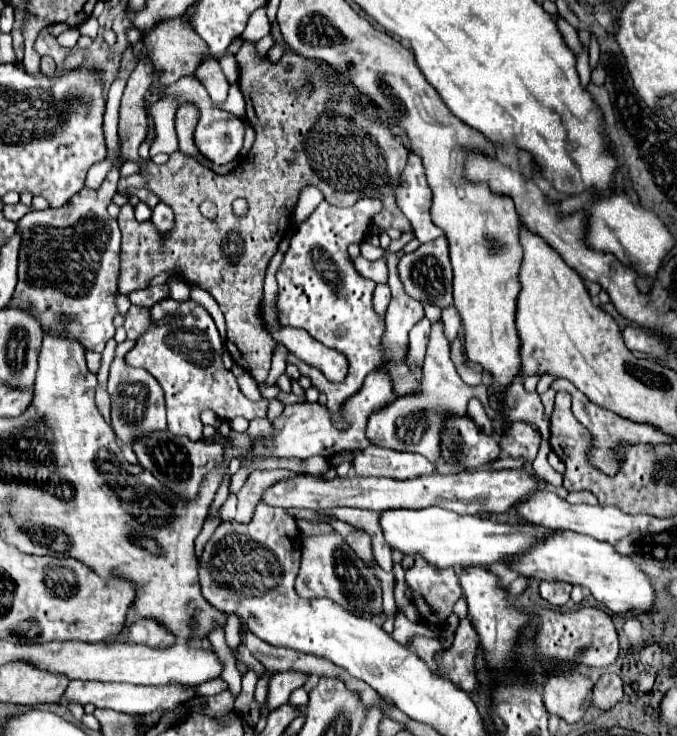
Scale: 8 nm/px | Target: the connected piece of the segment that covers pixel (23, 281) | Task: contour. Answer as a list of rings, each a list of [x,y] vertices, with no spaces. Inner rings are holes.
[[[116,150],[116,158],[118,162],[114,164],[114,168],[108,172],[108,176],[102,182],[100,190],[94,194],[92,190],[88,188],[82,188],[76,196],[72,196],[72,200],[68,200],[64,206],[60,208],[48,208],[48,210],[42,210],[42,212],[28,212],[28,216],[24,216],[20,222],[18,222],[18,230],[22,234],[22,246],[20,246],[20,266],[18,266],[18,286],[16,286],[16,292],[12,296],[12,304],[28,304],[30,306],[30,312],[34,316],[40,316],[42,320],[42,328],[50,328],[50,332],[60,332],[60,336],[72,336],[74,340],[78,340],[84,348],[92,348],[94,352],[102,352],[106,342],[114,336],[116,328],[114,328],[114,316],[118,314],[118,308],[116,308],[116,294],[118,294],[118,276],[120,276],[120,230],[118,230],[118,222],[114,218],[108,216],[106,212],[106,206],[112,202],[112,196],[116,194],[116,184],[120,180],[120,166],[126,162],[126,158],[122,156],[122,150]]]

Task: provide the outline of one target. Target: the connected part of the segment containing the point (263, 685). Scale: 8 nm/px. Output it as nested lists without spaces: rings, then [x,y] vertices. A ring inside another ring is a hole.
[[[264,674],[264,676],[258,680],[258,684],[256,684],[256,694],[254,694],[256,702],[266,704],[266,696],[268,696],[268,682],[270,682],[268,674]]]

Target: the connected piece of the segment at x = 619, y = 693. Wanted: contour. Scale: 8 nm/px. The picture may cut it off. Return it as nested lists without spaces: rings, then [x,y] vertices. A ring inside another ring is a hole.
[[[603,672],[595,684],[592,690],[592,706],[598,710],[608,710],[624,697],[623,681],[614,673]]]

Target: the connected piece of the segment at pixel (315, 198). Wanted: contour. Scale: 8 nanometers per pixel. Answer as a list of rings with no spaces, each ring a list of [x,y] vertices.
[[[314,186],[304,188],[304,192],[300,194],[296,212],[294,212],[294,222],[296,222],[296,224],[302,224],[302,222],[314,212],[314,208],[316,208],[322,200],[324,200],[324,196],[322,196],[320,190],[316,190]]]

